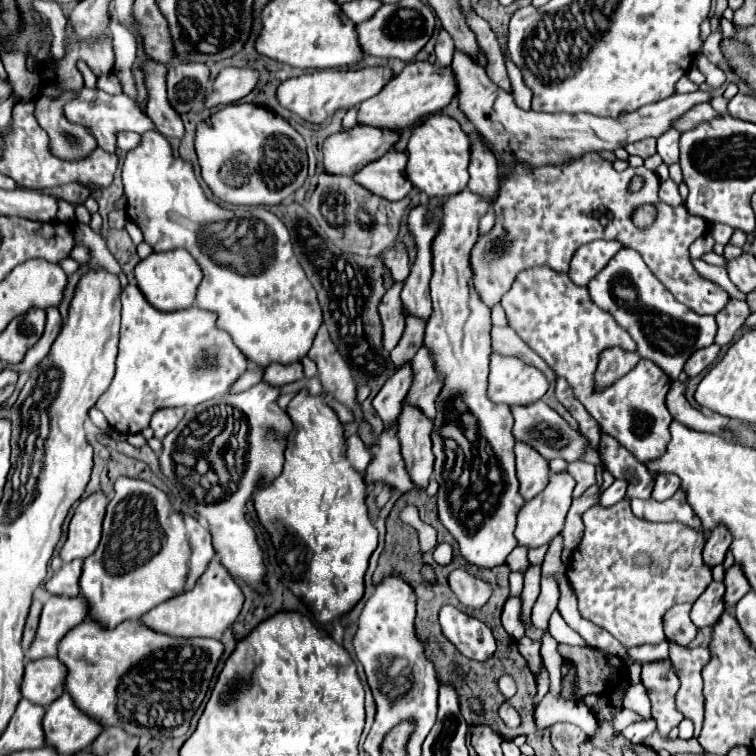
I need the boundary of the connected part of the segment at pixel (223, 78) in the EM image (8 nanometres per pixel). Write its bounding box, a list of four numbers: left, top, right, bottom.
[205,68,257,108]

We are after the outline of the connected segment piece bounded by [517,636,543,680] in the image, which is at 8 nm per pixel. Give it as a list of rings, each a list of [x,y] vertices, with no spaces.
[[[523,636],[523,638],[517,642],[517,646],[519,646],[521,656],[529,662],[531,672],[533,672],[533,676],[535,676],[535,680],[537,680],[537,678],[539,678],[539,674],[541,674],[541,670],[543,670],[541,654],[539,654],[541,644],[539,644],[539,642],[533,642],[533,640],[531,640],[531,638],[527,638],[527,636]]]

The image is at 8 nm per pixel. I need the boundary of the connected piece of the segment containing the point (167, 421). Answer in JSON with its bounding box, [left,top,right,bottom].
[151,408,185,440]

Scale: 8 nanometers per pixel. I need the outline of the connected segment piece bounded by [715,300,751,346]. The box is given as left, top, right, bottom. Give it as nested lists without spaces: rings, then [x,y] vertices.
[[[731,300],[727,304],[727,308],[715,316],[717,318],[717,326],[719,326],[715,342],[719,346],[729,344],[733,340],[733,336],[737,334],[737,330],[745,324],[745,320],[747,320],[749,314],[751,314],[751,310],[749,310],[749,306],[745,302]]]

